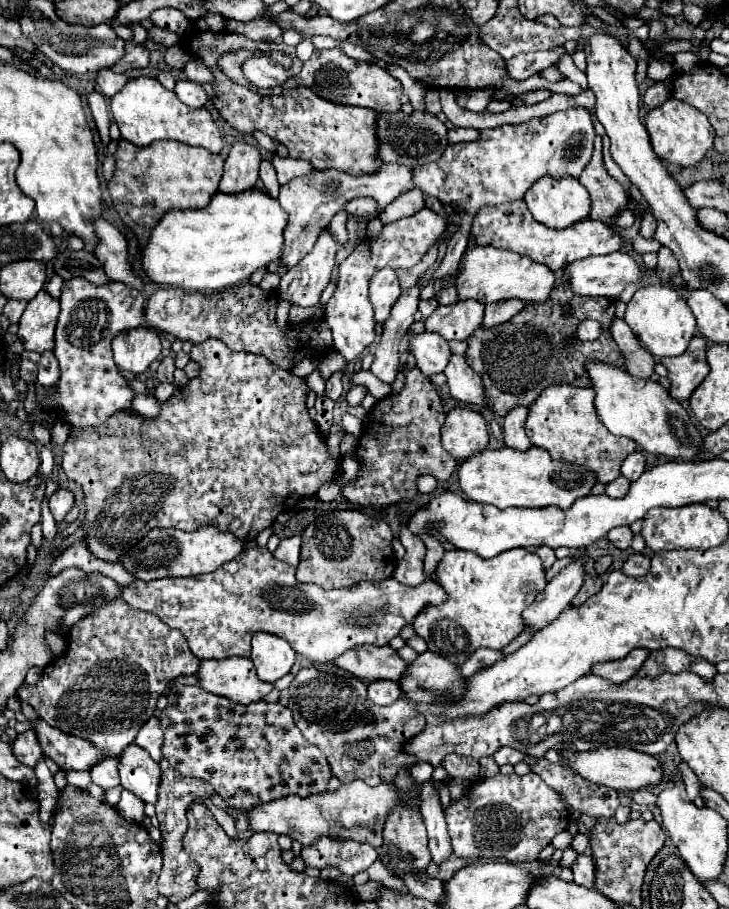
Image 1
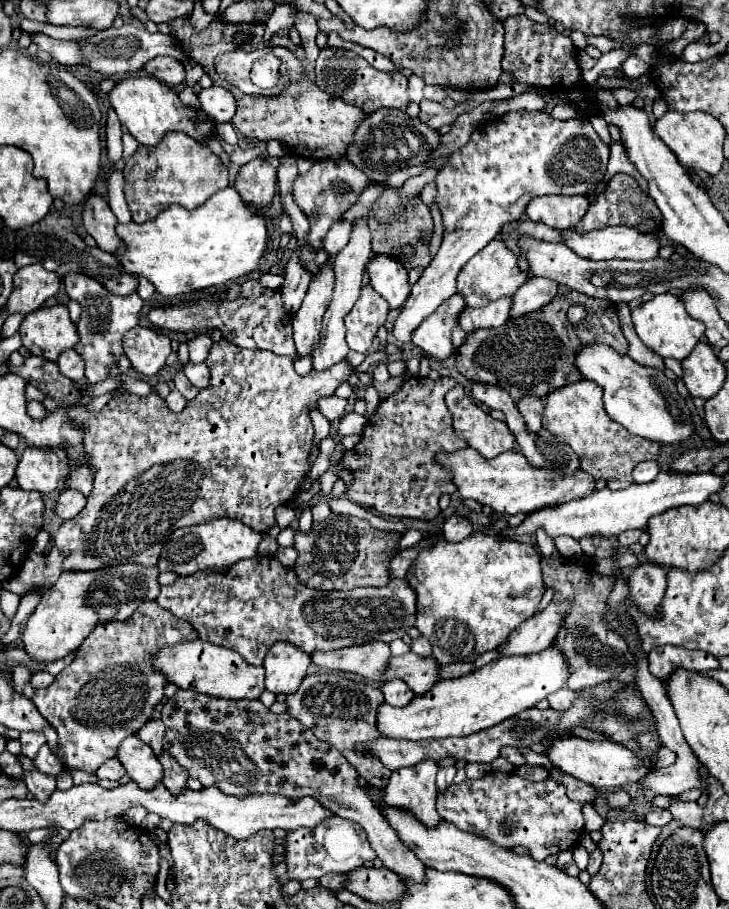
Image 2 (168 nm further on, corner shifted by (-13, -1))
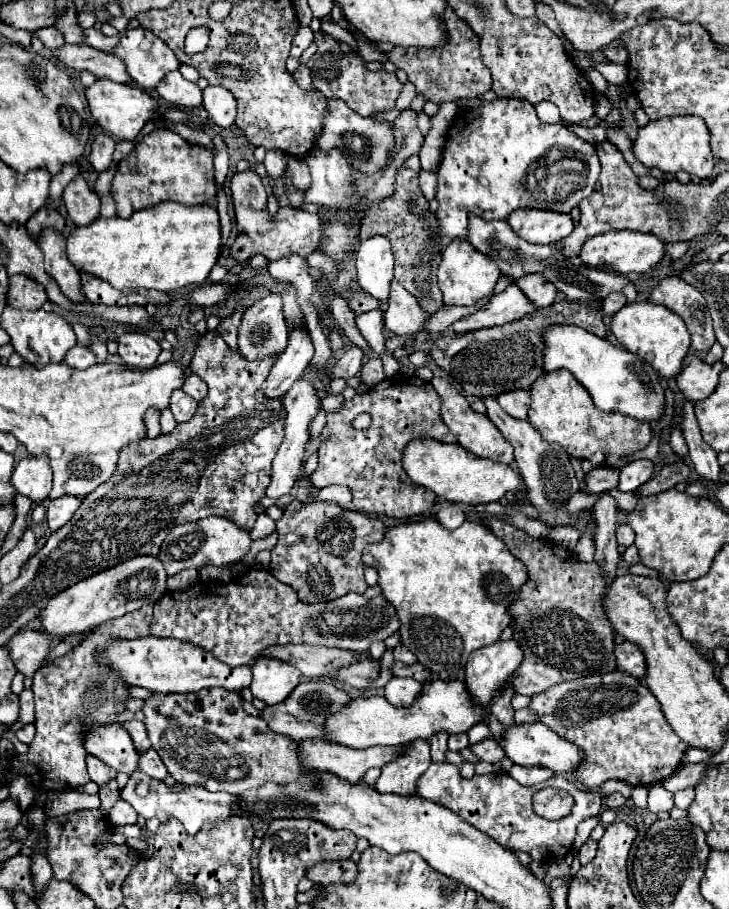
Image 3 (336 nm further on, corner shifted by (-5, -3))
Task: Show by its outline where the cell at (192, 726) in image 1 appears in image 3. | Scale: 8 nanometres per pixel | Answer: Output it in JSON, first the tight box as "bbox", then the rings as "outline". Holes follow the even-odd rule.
{"bbox":[143,687,311,795],"outline":[[[219,687],[211,691],[197,691],[195,695],[153,695],[143,705],[147,735],[153,749],[159,753],[169,773],[183,785],[199,785],[209,791],[231,791],[241,795],[247,789],[263,787],[265,783],[289,785],[309,775],[311,771],[301,763],[299,743],[287,735],[279,735],[267,727],[261,717],[251,717],[243,709],[243,697]]]}

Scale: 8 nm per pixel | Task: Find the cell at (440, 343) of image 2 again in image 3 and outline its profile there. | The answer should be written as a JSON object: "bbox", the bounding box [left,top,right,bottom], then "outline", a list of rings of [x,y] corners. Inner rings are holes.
{"bbox":[385,281,429,345],"outline":[[[397,281],[391,285],[389,309],[385,311],[385,327],[407,339],[407,345],[413,345],[419,333],[425,331],[425,323],[429,321],[429,313],[421,309],[417,299],[407,293]]]}

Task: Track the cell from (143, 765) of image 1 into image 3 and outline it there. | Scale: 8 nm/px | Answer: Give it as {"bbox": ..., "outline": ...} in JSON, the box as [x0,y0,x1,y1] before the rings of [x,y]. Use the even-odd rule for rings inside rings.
{"bbox":[85,723,139,775],"outline":[[[95,723],[87,733],[85,747],[91,755],[101,759],[115,771],[131,775],[133,771],[139,769],[139,753],[135,751],[131,737],[119,723],[113,723],[111,727]]]}

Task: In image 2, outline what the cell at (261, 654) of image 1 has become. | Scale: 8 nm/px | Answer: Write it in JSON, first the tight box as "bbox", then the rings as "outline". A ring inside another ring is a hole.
{"bbox":[265,641,311,695],"outline":[[[279,641],[265,655],[265,689],[275,695],[295,693],[307,675],[311,659],[291,643]]]}

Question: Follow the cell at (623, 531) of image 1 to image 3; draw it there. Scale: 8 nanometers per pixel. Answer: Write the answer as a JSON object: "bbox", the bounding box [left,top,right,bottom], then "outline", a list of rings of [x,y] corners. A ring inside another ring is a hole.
{"bbox":[617,523,635,547],"outline":[[[623,523],[623,525],[617,527],[617,543],[619,545],[629,547],[629,545],[633,545],[633,539],[635,539],[635,533],[631,531],[631,527],[627,523]]]}

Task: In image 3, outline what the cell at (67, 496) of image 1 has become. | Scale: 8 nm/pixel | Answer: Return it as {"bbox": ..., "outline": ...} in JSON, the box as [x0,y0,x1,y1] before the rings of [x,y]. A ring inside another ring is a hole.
{"bbox":[47,495,81,531],"outline":[[[63,495],[63,497],[49,501],[49,505],[47,505],[47,525],[49,525],[49,529],[57,531],[59,527],[63,527],[75,515],[79,505],[81,505],[81,499],[71,497],[71,495]]]}

